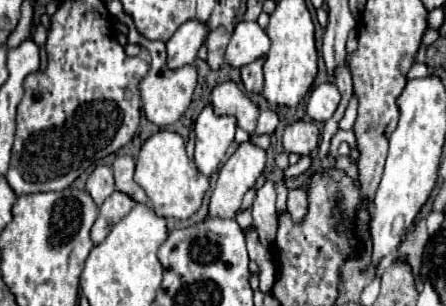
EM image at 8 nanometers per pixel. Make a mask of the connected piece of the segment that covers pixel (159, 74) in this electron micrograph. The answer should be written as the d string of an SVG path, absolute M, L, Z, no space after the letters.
M130 29L128 33L128 43L136 43L136 45L142 45L150 51L150 71L148 75L142 79L140 83L140 93L142 93L142 109L144 109L144 115L150 123L158 125L158 127L168 127L168 125L174 125L182 115L184 111L188 109L190 101L192 101L192 93L194 93L194 87L196 87L196 69L192 65L188 67L182 67L178 71L170 71L166 67L166 45L162 41L146 41L136 29Z

